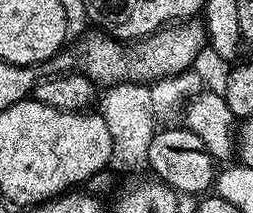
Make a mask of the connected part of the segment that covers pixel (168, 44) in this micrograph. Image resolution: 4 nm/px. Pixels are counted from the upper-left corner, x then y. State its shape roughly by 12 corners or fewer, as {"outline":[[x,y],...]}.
{"outline":[[203,22],[145,39],[90,39],[79,70],[97,85],[187,71],[206,47]]}

